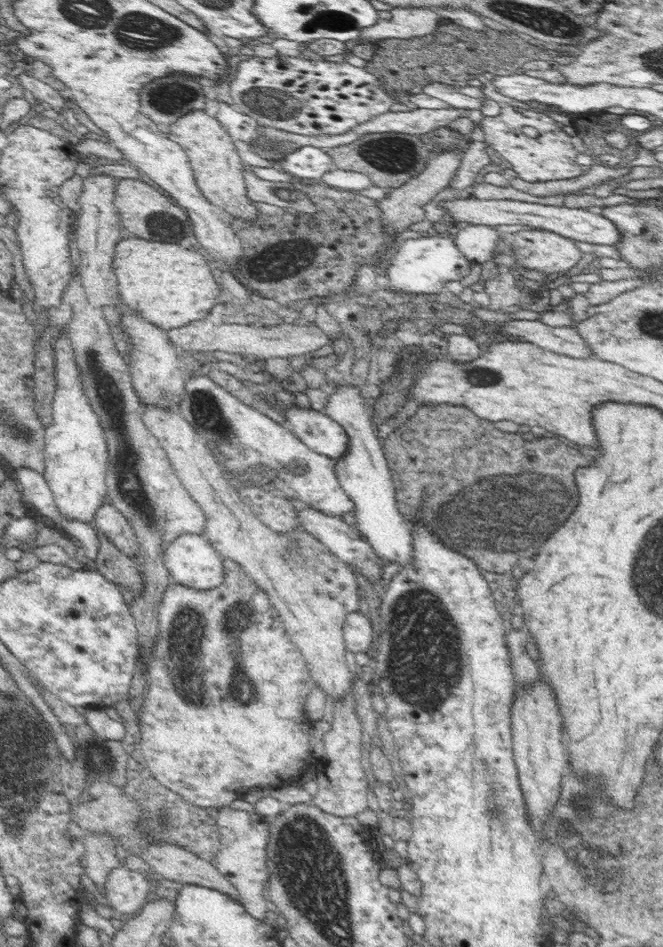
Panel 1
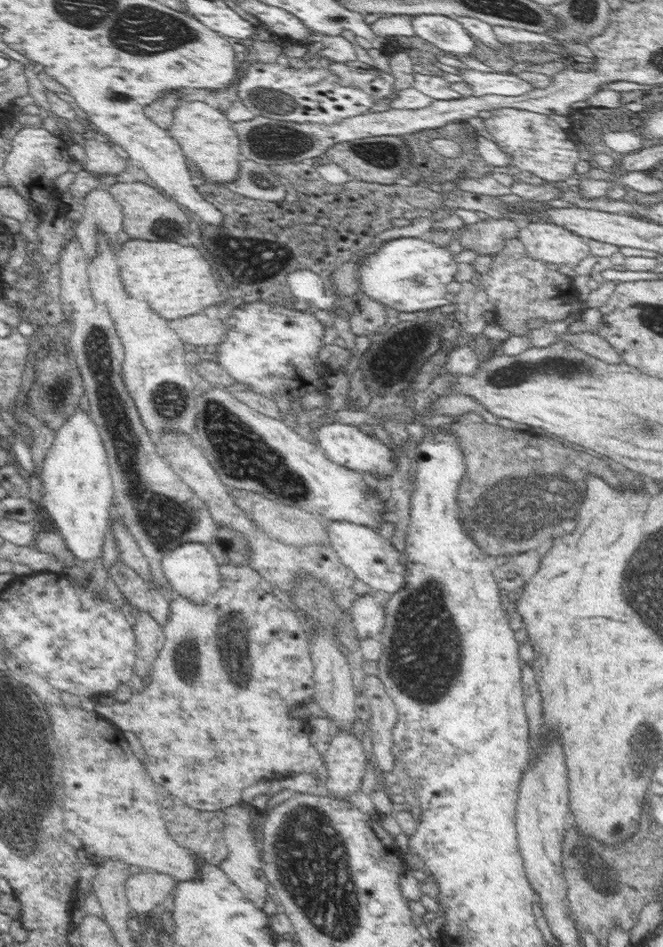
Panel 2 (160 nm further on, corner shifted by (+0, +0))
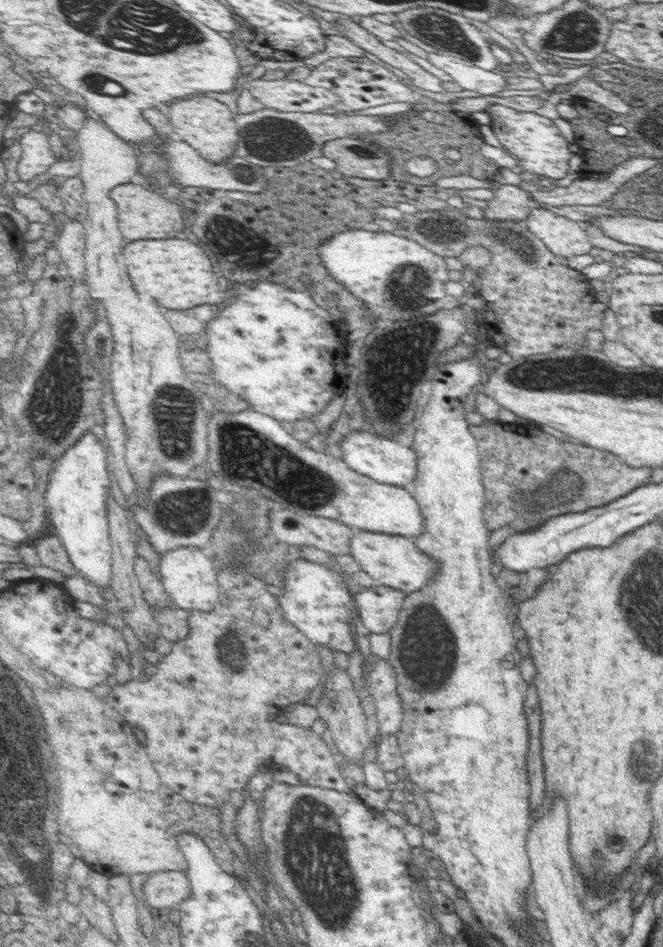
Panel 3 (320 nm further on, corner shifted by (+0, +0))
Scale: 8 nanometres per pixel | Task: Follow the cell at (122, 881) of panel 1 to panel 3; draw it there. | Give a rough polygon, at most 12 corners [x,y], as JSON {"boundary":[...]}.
{"boundary":[[182,871],[153,872],[142,884],[150,908],[177,908],[190,894]]}

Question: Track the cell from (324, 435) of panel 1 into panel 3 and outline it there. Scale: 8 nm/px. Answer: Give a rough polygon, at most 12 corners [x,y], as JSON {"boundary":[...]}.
{"boundary":[[374,432],[341,439],[342,461],[376,482],[411,487],[411,446]]}

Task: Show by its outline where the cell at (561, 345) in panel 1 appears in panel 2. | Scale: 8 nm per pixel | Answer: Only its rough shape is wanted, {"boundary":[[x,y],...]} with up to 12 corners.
{"boundary":[[590,330],[559,340],[608,364],[624,363],[606,339]]}

